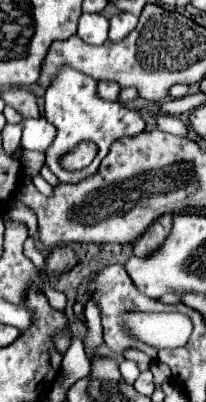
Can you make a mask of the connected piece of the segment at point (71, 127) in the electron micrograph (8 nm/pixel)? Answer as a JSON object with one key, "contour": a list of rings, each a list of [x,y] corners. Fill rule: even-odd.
{"contour":[[[67,64],[57,70],[57,76],[53,76],[51,84],[47,86],[44,99],[44,117],[57,128],[57,138],[51,144],[51,148],[47,150],[47,166],[61,182],[75,184],[75,182],[83,180],[83,176],[91,176],[93,172],[97,172],[101,160],[107,156],[111,142],[115,142],[123,136],[135,136],[135,134],[143,132],[143,128],[145,128],[145,122],[139,112],[127,110],[125,106],[121,106],[117,102],[109,102],[109,100],[99,98],[97,96],[97,82]],[[83,140],[85,142],[93,140],[93,144],[97,146],[97,156],[93,158],[93,162],[87,168],[81,168],[75,172],[61,168],[61,158],[67,152],[71,152],[75,146],[79,146]]]}

